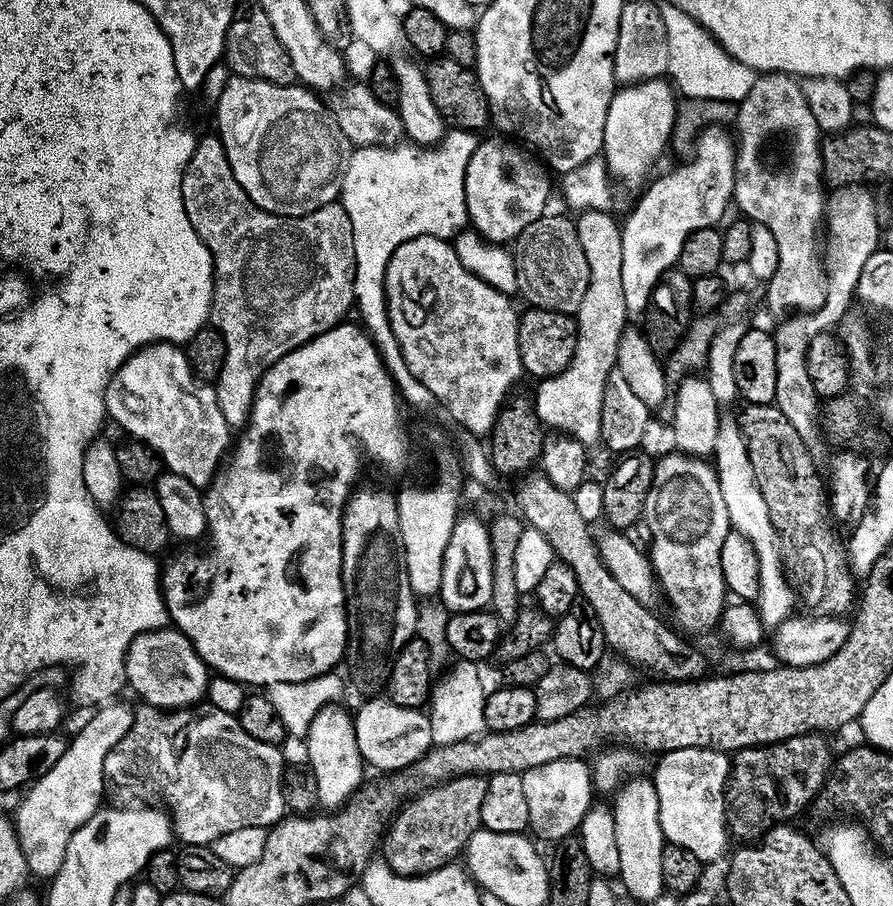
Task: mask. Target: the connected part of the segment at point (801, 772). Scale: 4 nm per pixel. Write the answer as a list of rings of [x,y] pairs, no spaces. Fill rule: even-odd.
[[[819,732],[804,733],[779,744],[759,744],[756,748],[742,748],[730,760],[730,779],[726,793],[726,807],[733,833],[752,838],[759,837],[778,824],[795,821],[795,816],[817,799],[821,788],[834,768],[834,752],[828,745],[827,735]]]

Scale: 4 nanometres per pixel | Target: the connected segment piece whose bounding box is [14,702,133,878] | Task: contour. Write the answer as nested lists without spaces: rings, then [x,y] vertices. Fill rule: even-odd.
[[[106,703],[97,707],[91,713],[93,716],[81,726],[80,733],[68,740],[66,754],[62,754],[62,758],[58,758],[57,764],[50,766],[48,773],[39,777],[23,793],[22,799],[15,809],[14,823],[17,838],[20,839],[22,854],[25,855],[25,862],[28,863],[29,873],[33,877],[36,875],[51,878],[58,874],[58,870],[66,858],[66,846],[70,842],[70,838],[101,807],[100,795],[105,795],[106,792],[106,781],[104,779],[106,756],[116,749],[118,744],[122,742],[122,738],[132,729],[128,725],[128,714],[133,709],[127,703],[118,703]]]

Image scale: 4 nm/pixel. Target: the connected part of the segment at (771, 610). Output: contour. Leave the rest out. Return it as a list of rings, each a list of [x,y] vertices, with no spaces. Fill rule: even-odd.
[[[723,415],[719,422],[718,434],[715,435],[715,450],[712,455],[717,478],[719,479],[731,527],[755,550],[757,555],[760,584],[756,599],[758,615],[766,628],[776,628],[793,615],[792,602],[794,593],[789,579],[785,575],[783,559],[780,556],[779,538],[770,521],[766,500],[760,492],[750,460],[748,442],[741,432],[739,419]]]

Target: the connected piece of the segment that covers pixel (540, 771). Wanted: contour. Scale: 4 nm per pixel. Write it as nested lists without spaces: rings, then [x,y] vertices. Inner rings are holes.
[[[580,758],[546,762],[546,766],[531,768],[523,773],[522,794],[527,801],[531,823],[541,824],[545,834],[553,836],[553,841],[559,842],[569,835],[567,824],[579,825],[583,816],[593,807],[592,774],[589,765],[584,762]]]

